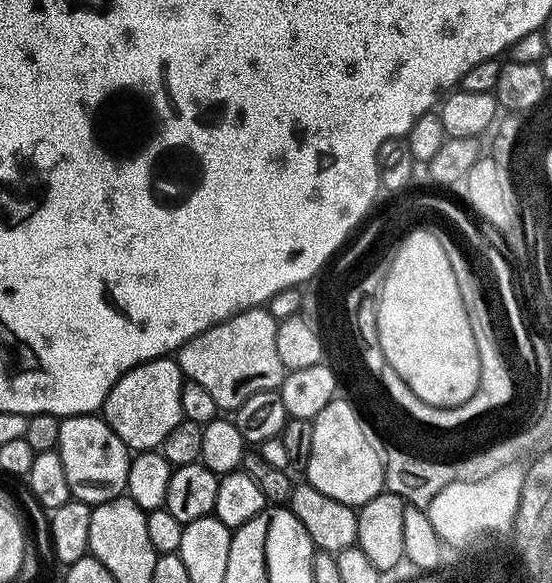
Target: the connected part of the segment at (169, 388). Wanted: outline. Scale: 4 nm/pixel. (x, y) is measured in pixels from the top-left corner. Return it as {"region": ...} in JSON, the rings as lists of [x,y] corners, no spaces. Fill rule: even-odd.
{"region":[[[165,356],[140,362],[133,370],[122,375],[104,397],[104,423],[115,432],[118,440],[128,446],[129,451],[157,449],[162,440],[166,440],[166,435],[184,418],[182,388],[185,381],[175,357]]]}

